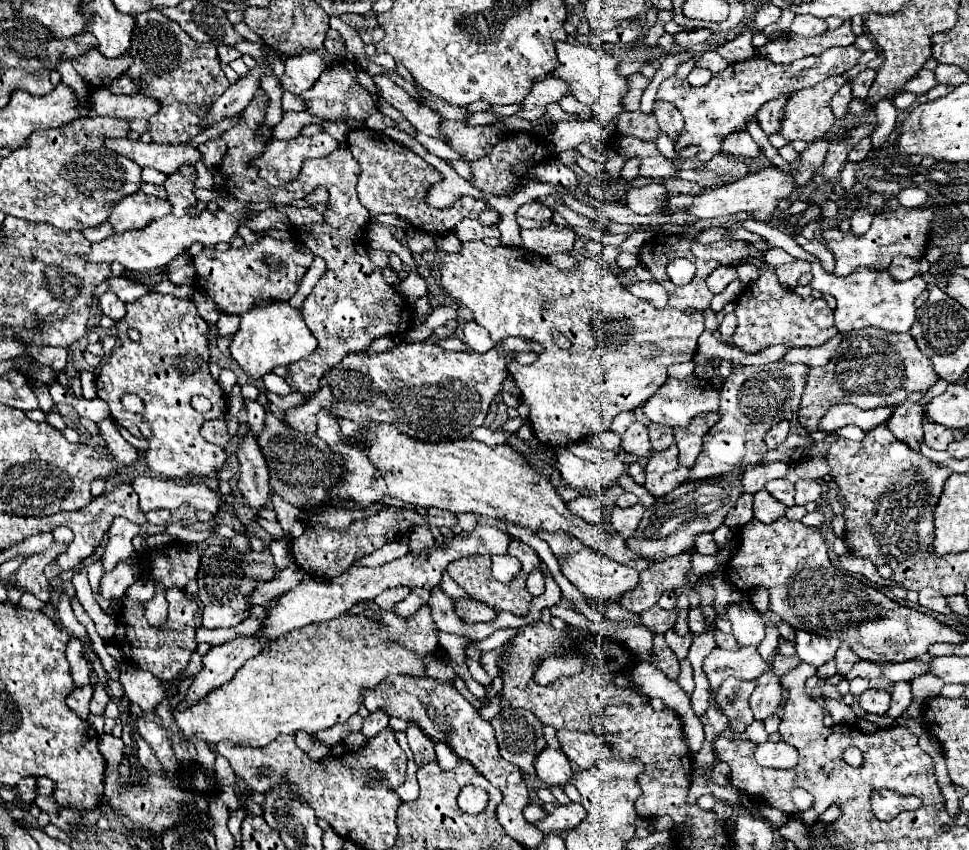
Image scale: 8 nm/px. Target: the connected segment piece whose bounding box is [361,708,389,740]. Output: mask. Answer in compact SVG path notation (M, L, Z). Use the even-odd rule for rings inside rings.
M381 708L381 710L375 710L373 714L369 714L365 718L361 732L367 736L367 740L371 740L377 732L381 732L383 728L387 728L387 724L389 724L389 714Z

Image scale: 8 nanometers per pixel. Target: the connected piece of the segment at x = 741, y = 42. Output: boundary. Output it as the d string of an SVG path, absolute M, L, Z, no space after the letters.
M745 32L737 36L735 40L731 40L723 46L717 48L717 54L721 58L725 58L729 64L735 64L735 62L743 62L743 60L749 60L753 54L755 54L755 48L751 44L751 34Z

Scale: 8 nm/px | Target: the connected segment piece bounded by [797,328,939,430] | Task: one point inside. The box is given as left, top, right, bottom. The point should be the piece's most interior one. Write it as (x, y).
(873, 367)

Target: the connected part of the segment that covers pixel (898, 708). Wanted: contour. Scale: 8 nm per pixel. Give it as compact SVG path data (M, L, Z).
M899 682L893 686L891 692L891 706L887 710L889 718L897 718L901 716L901 712L911 704L911 688L907 682Z

